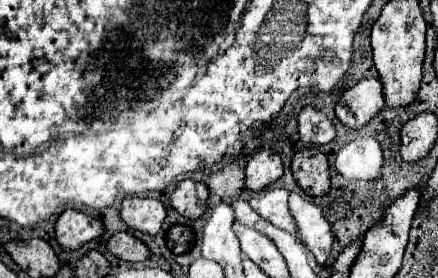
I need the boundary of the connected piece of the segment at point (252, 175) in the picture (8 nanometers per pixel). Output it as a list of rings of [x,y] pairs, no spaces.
[[[261,150],[253,154],[247,162],[245,170],[245,186],[253,192],[261,192],[263,188],[275,184],[283,176],[283,162],[271,150]]]

